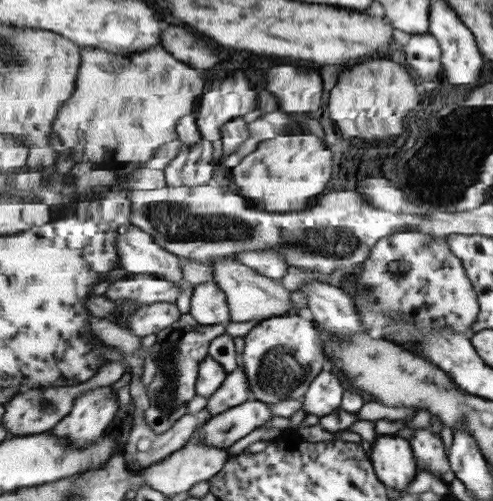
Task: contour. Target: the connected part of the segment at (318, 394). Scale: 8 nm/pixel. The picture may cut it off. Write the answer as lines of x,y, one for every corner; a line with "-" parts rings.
321,371
303,398
303,412
324,417
335,412
345,396
345,388
337,374

